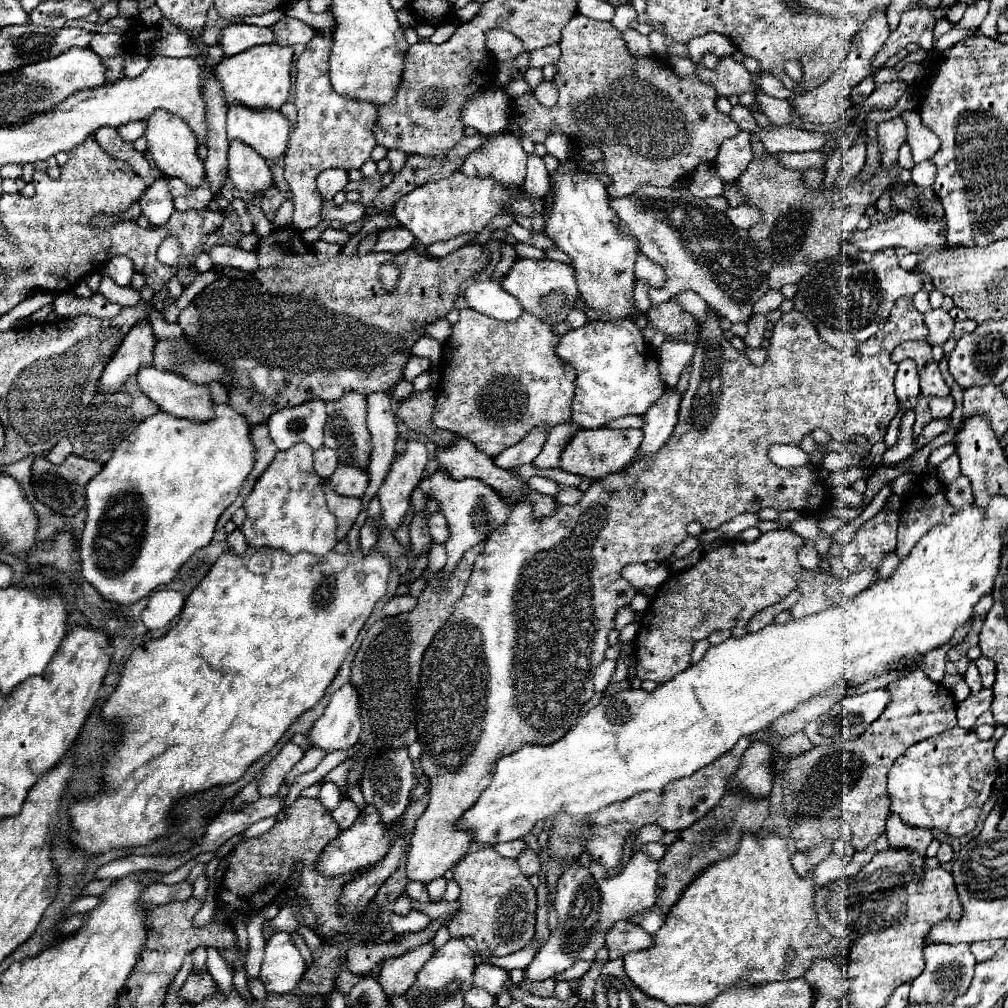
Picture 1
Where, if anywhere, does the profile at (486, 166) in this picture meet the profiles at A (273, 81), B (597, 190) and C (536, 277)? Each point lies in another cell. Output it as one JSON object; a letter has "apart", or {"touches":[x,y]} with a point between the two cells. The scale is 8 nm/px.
{"A":"apart","B":"apart","C":"apart"}

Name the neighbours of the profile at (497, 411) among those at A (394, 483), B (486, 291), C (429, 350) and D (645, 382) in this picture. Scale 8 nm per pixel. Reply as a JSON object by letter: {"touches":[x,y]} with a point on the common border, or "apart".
{"A":"apart","B":{"touches":[493,317]},"C":{"touches":[441,354]},"D":{"touches":[574,376]}}

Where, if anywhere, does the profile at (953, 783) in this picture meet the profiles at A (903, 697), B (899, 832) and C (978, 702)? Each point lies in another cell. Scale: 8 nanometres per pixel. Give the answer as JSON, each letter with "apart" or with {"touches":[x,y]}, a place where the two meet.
{"A":{"touches":[900,756]},"B":{"touches":[909,825]},"C":{"touches":[965,727]}}

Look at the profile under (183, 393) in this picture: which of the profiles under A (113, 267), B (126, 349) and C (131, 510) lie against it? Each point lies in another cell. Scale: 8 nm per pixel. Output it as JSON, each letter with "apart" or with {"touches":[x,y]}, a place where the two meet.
{"A":"apart","B":{"touches":[141,367]},"C":{"touches":[190,419]}}

